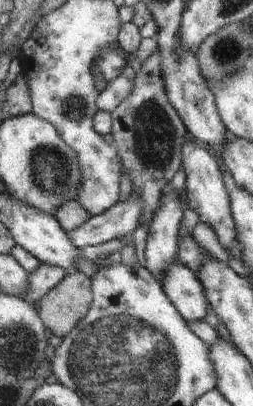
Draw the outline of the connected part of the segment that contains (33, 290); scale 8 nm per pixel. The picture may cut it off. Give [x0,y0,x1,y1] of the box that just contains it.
[24,263,66,305]

